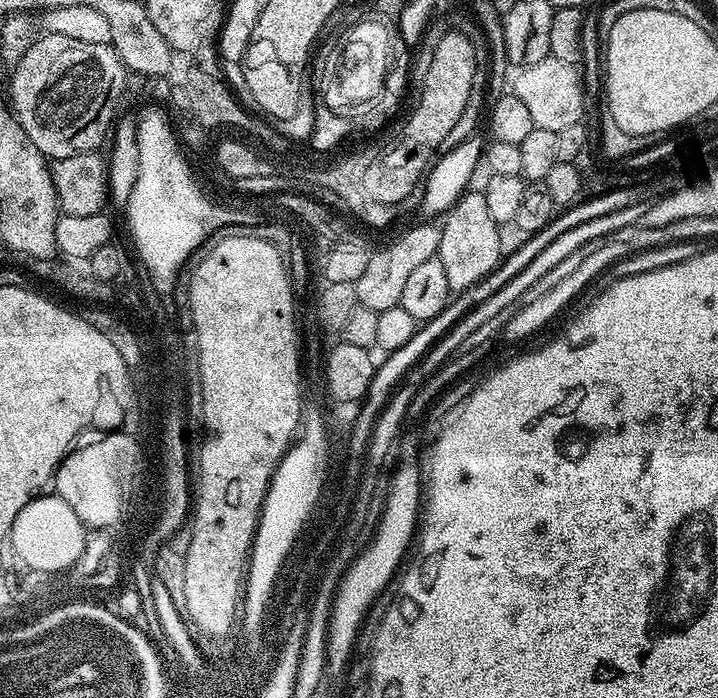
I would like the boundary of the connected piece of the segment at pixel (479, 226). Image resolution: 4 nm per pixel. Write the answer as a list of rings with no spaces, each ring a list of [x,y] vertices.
[[[468,190],[443,217],[444,224],[440,229],[439,260],[442,270],[446,272],[446,282],[452,294],[465,292],[474,286],[483,276],[489,276],[495,271],[502,260],[500,254],[501,229],[490,218],[490,210],[486,207],[486,198],[483,191]]]

